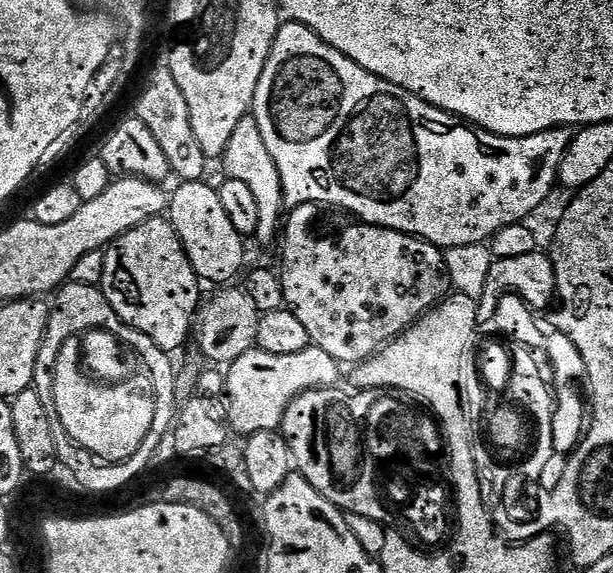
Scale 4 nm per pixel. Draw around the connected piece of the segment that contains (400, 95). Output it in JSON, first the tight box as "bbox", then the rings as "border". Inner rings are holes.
{"bbox":[251,22,574,250],"border":[[[296,22],[282,23],[277,29],[275,42],[271,46],[271,54],[263,66],[263,74],[255,90],[251,115],[259,126],[259,134],[263,134],[263,142],[267,142],[267,154],[271,154],[279,170],[281,195],[290,209],[317,206],[317,203],[334,204],[337,208],[346,208],[347,211],[354,212],[358,221],[375,224],[378,228],[390,228],[408,236],[417,236],[442,250],[469,250],[474,246],[481,246],[473,244],[481,244],[484,240],[485,244],[492,241],[496,233],[505,227],[522,223],[551,194],[558,183],[560,164],[574,137],[574,133],[568,127],[552,128],[530,136],[494,136],[486,128],[479,128],[475,124],[462,120],[459,116],[444,112],[443,109],[436,108],[423,98],[419,98],[414,92],[403,90],[363,70],[363,66],[359,66],[354,60],[347,58],[331,45],[324,44],[319,34]]]}

